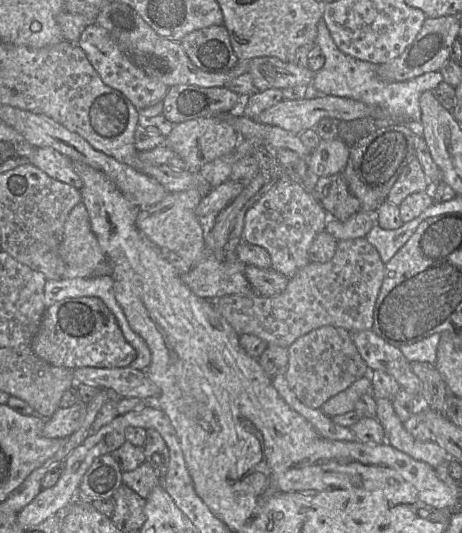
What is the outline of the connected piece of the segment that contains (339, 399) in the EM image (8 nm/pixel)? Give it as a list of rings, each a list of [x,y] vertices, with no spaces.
[[[367,374],[353,382],[345,390],[331,397],[320,409],[331,418],[355,410],[357,401],[364,394],[371,392],[371,388],[372,381],[370,375]]]

